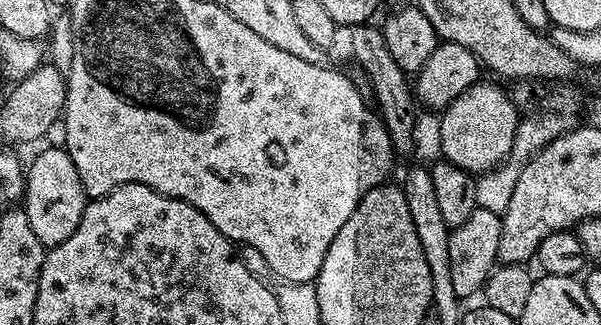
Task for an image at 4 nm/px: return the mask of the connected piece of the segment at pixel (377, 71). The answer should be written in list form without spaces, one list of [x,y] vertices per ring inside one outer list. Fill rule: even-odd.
[[[372,22],[360,23],[348,28],[349,51],[353,54],[363,74],[369,78],[373,91],[377,94],[376,110],[381,116],[382,123],[389,131],[389,140],[393,142],[394,152],[409,151],[413,147],[413,126],[417,119],[413,116],[413,103],[415,107],[415,95],[411,90],[411,83],[407,80],[407,72],[396,64],[391,57],[391,49],[387,49],[384,30],[380,26],[373,27]]]

